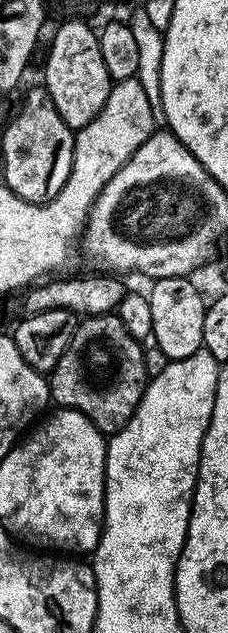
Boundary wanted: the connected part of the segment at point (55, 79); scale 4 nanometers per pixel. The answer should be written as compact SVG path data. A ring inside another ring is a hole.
M69 18L57 28L53 41L49 44L49 57L45 60L45 81L43 87L48 92L59 118L67 126L80 130L87 126L103 110L109 97L111 81L107 66L103 66L103 54L99 54L97 32L89 29L84 19Z

